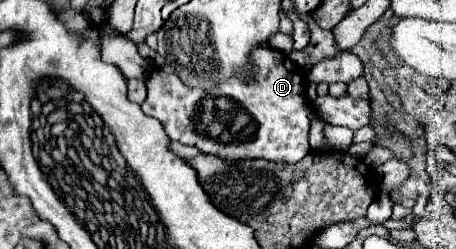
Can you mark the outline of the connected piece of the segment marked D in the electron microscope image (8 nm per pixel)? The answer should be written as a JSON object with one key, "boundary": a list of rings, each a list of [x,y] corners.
{"boundary":[[[261,46],[253,50],[255,82],[245,84],[229,78],[213,90],[189,90],[177,74],[157,70],[147,80],[147,98],[143,112],[157,118],[171,140],[195,146],[205,154],[225,160],[265,158],[271,162],[297,164],[309,154],[309,124],[313,102],[307,98],[309,74],[283,52]]]}

